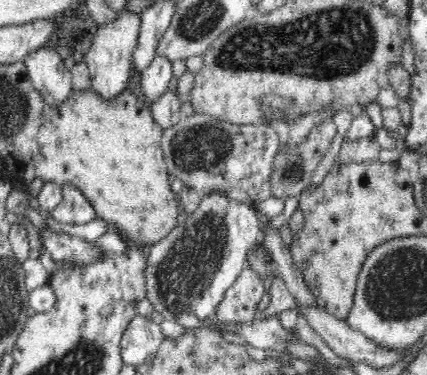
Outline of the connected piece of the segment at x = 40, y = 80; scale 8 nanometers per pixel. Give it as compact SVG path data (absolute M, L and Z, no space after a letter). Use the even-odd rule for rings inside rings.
M36 49L28 53L23 63L44 105L57 107L67 101L72 92L72 74L57 51Z

